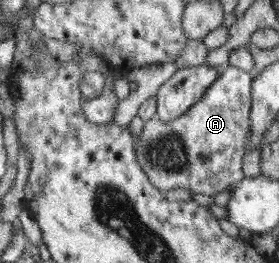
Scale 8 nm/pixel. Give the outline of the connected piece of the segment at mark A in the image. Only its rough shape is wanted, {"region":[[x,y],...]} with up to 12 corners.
{"region":[[229,66],[187,113],[144,123],[153,185],[213,197],[252,141],[251,72]]}

